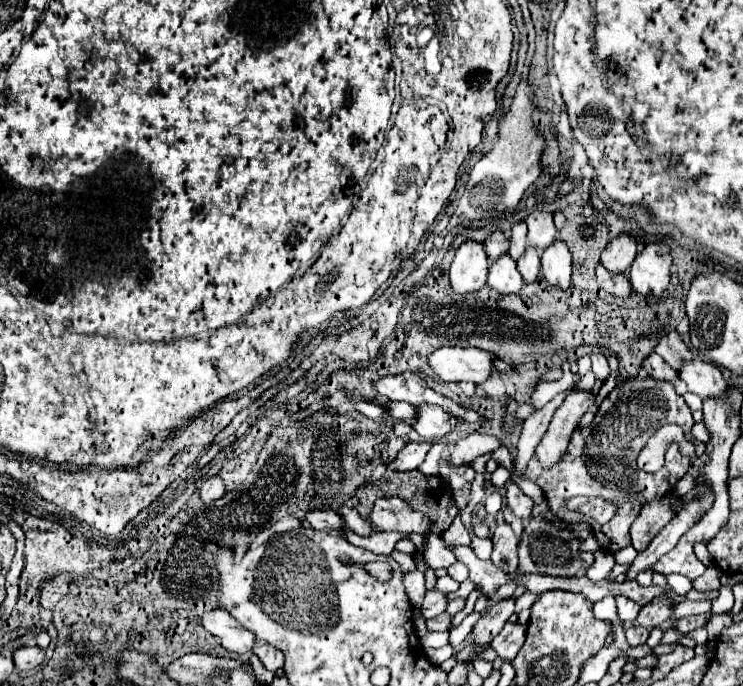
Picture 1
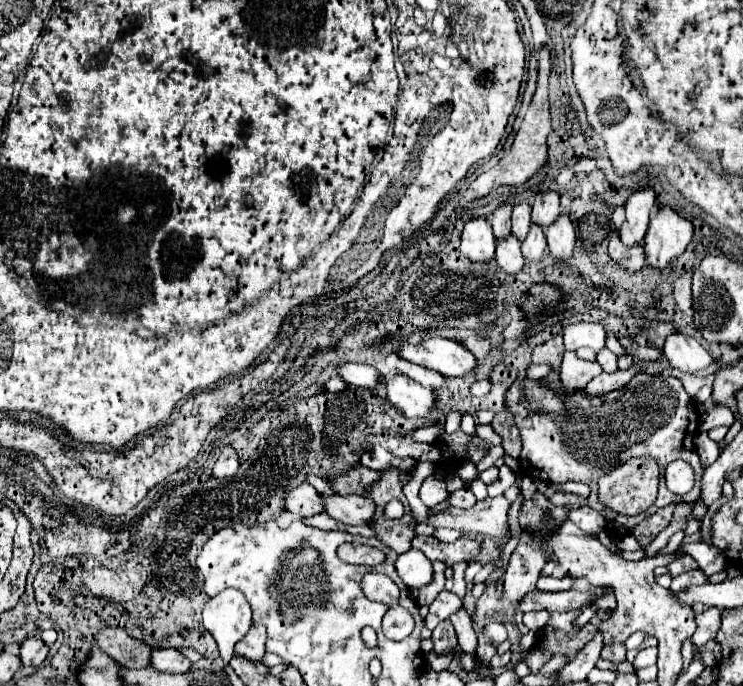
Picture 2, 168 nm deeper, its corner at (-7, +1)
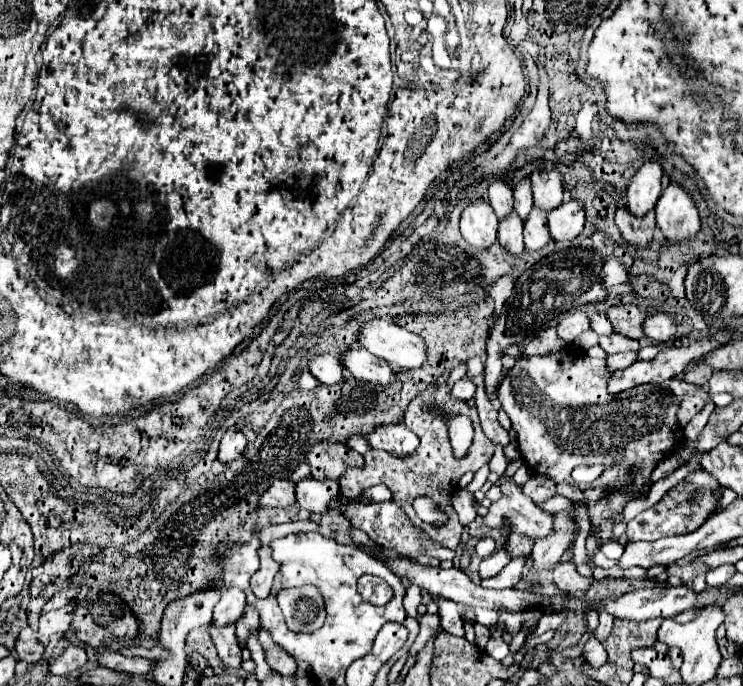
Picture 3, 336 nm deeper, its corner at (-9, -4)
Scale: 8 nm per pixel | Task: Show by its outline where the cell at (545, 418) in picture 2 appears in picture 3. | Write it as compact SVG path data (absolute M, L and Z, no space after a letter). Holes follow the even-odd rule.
M568 345L562 351L546 357L516 359L516 365L508 371L496 393L502 409L512 421L512 429L516 431L520 457L532 475L548 475L548 479L554 483L570 483L570 473L574 467L600 463L606 469L594 483L590 483L590 487L606 489L604 499L608 499L610 495L618 493L614 485L624 483L624 477L620 477L624 469L640 465L642 475L646 473L650 477L656 465L668 457L680 441L684 441L684 431L676 417L680 399L676 399L676 395L666 385L640 385L624 393L610 395L606 391L608 377L610 373L604 369L602 359L590 359L576 345Z

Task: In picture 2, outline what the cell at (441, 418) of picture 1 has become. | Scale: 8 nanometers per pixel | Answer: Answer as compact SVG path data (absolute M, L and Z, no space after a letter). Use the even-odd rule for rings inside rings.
M382 374L380 382L386 390L390 402L402 410L408 418L422 418L426 420L434 406L432 390L424 388L416 380L408 378L406 374Z

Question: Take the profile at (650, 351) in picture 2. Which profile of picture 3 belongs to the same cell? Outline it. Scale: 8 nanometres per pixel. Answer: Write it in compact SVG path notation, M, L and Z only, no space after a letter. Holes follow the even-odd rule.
M612 333L610 337L600 337L600 347L602 347L608 355L624 353L624 351L634 351L634 353L640 351L640 343L638 343L638 341L628 339L628 337L624 337L624 335L616 335L616 333Z

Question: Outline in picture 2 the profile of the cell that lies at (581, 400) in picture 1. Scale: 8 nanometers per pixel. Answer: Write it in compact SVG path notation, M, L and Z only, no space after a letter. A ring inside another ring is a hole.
M636 364L632 368L628 368L628 370L616 370L612 374L602 372L596 378L592 378L584 390L590 396L600 396L600 394L606 394L606 392L612 392L612 390L622 388L626 382L630 382L640 372L642 372L642 368L636 366Z

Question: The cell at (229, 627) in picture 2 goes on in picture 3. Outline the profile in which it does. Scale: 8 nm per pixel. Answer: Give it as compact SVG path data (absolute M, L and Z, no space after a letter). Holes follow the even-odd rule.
M222 589L222 599L214 607L212 625L216 629L224 629L228 625L236 625L238 619L244 615L246 597L240 593L240 589Z

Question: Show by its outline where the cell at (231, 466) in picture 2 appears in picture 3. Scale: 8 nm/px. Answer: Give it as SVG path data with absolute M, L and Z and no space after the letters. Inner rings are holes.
M230 429L222 441L220 441L220 451L218 451L218 461L220 463L232 463L232 459L236 461L246 449L246 439L244 435L240 435L236 429Z

